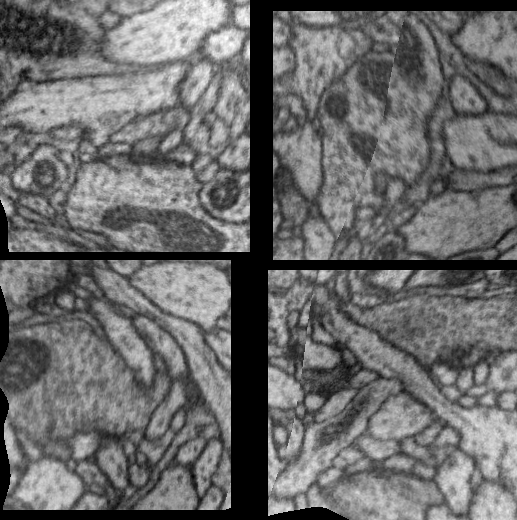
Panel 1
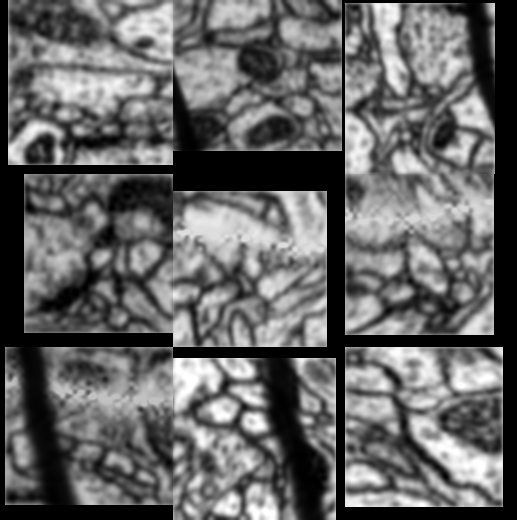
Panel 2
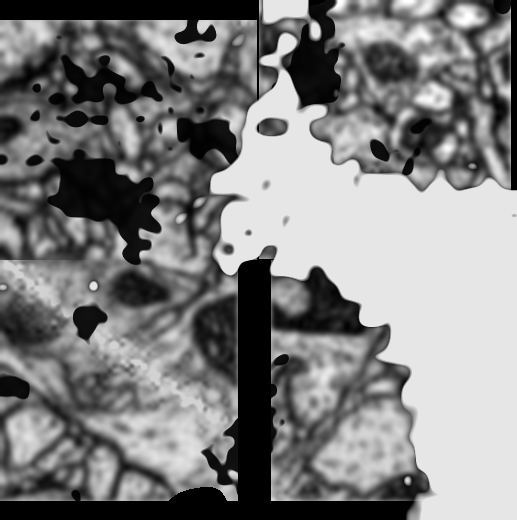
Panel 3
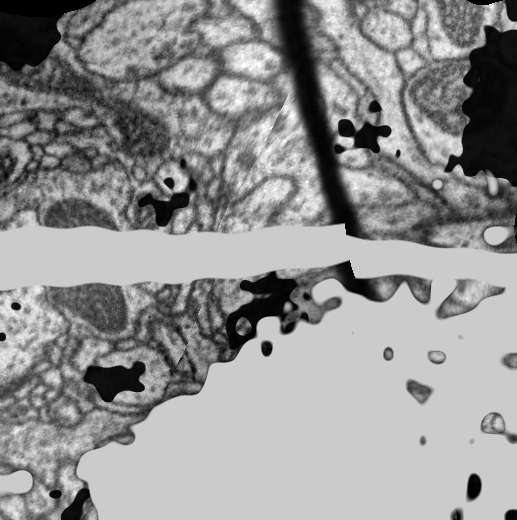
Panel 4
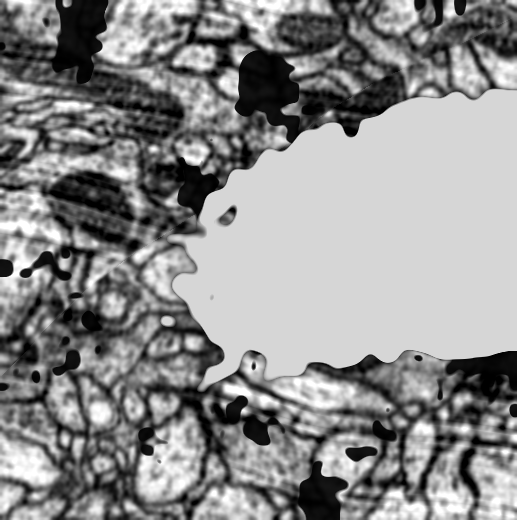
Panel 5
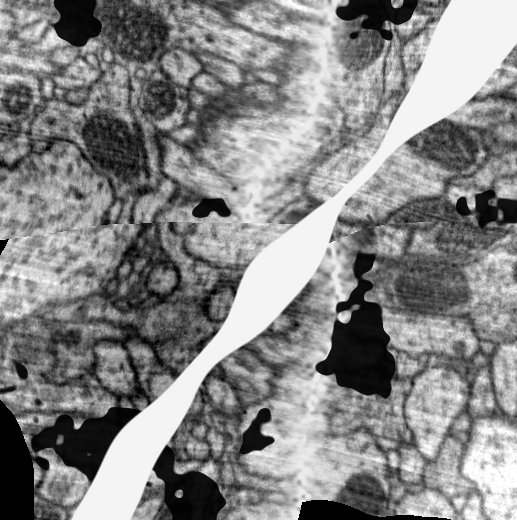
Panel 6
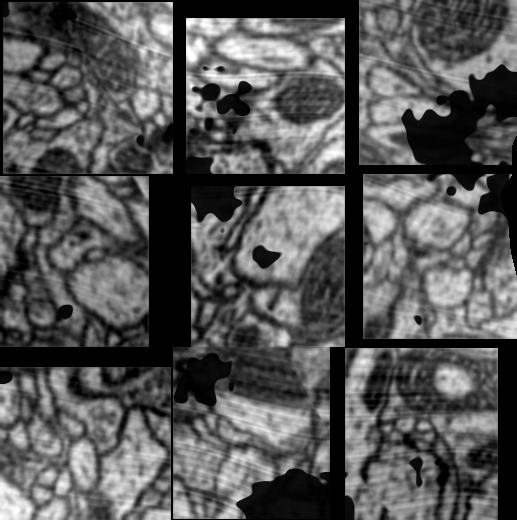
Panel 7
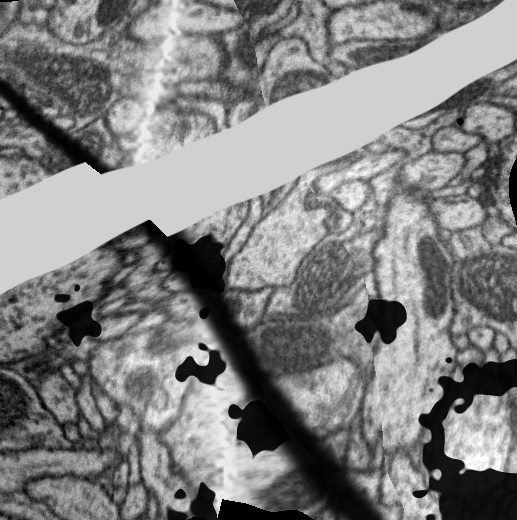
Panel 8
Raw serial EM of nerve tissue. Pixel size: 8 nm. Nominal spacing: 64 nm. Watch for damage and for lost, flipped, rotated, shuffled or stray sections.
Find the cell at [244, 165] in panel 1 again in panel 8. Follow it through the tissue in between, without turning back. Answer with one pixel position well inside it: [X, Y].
[123, 117]

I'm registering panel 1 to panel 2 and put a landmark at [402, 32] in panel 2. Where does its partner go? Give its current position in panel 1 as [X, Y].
[328, 193]

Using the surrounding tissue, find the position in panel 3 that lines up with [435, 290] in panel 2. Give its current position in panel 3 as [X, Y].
[77, 250]

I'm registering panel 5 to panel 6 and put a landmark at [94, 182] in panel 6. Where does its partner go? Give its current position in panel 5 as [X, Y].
[55, 224]

